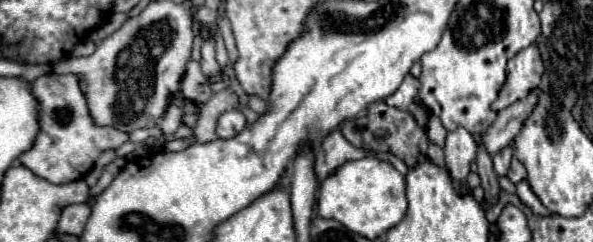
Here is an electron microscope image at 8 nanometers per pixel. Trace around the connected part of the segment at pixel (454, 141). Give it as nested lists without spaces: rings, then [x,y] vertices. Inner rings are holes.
[[[459,128],[447,134],[445,162],[447,162],[447,172],[451,174],[453,186],[459,194],[469,194],[467,174],[469,174],[469,164],[475,158],[477,158],[477,142],[467,130]]]

